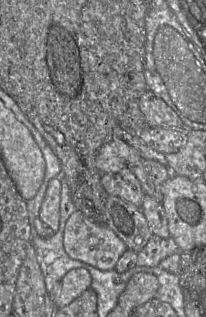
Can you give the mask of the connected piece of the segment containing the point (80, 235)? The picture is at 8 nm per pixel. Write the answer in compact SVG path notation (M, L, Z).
M78 210L66 222L63 246L70 258L102 271L115 269L119 258L128 249L110 228L95 224Z

